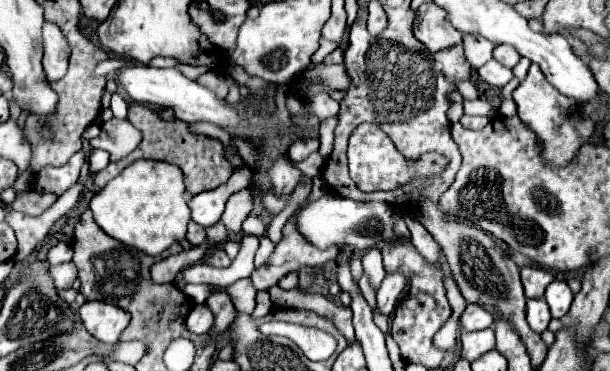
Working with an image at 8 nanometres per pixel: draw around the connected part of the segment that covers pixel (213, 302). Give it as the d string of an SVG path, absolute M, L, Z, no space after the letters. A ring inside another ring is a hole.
M211 294L207 298L207 304L211 308L211 312L215 314L215 328L213 328L213 334L217 332L223 332L225 328L231 326L237 310L233 306L233 300L229 294Z

